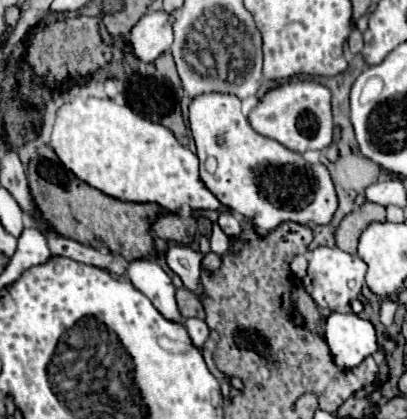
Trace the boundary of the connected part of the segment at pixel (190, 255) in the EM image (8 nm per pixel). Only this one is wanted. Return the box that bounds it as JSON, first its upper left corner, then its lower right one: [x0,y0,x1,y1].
[166,244,204,296]

